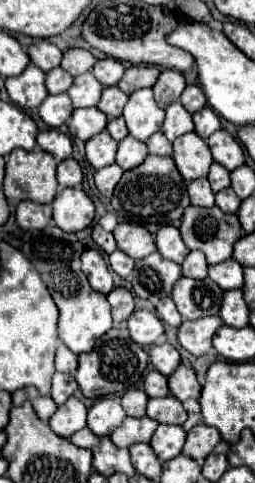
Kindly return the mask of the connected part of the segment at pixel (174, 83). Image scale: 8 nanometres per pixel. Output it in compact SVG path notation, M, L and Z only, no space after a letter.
M175 69L161 71L157 83L153 85L153 93L155 93L157 105L163 109L169 103L177 101L179 95L183 93L183 89L185 89L185 77L179 71L175 71Z

